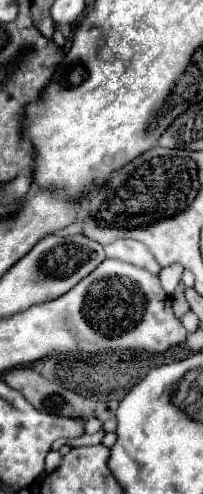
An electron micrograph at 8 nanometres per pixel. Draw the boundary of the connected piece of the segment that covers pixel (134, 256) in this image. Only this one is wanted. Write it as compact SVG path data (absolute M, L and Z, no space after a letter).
M117 240L109 246L105 246L107 258L117 258L117 260L125 260L133 266L145 268L147 272L153 272L155 276L161 272L161 266L157 264L155 256L145 248L145 244L135 242L135 240Z

